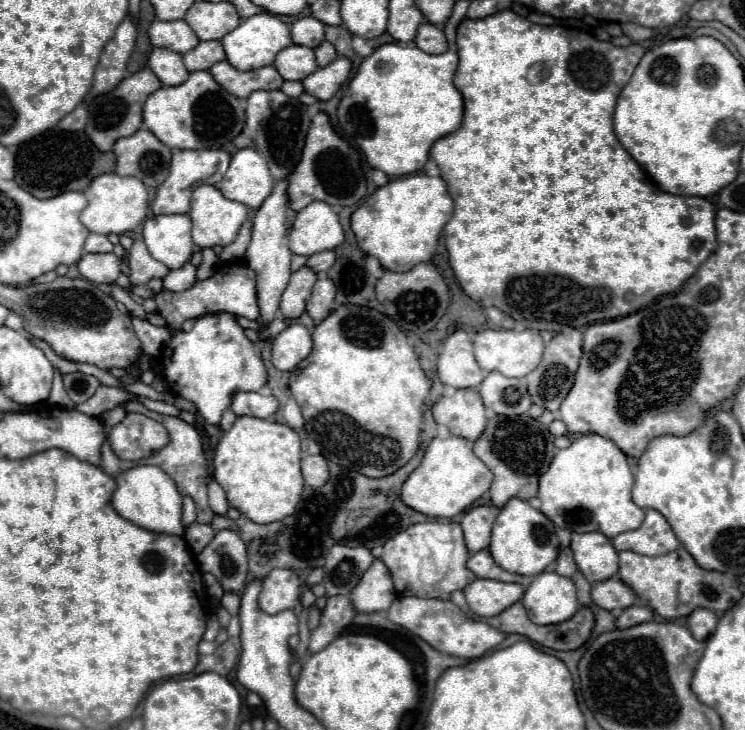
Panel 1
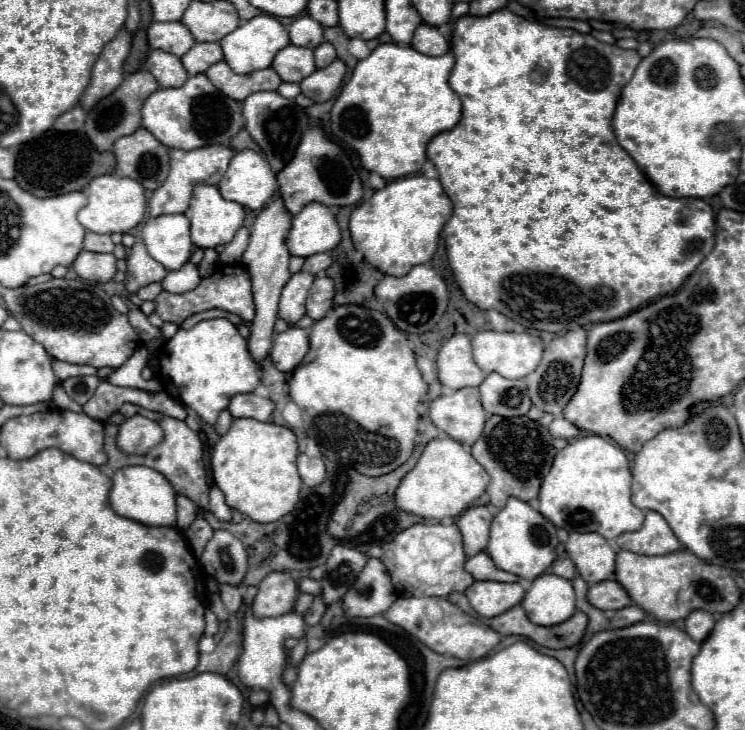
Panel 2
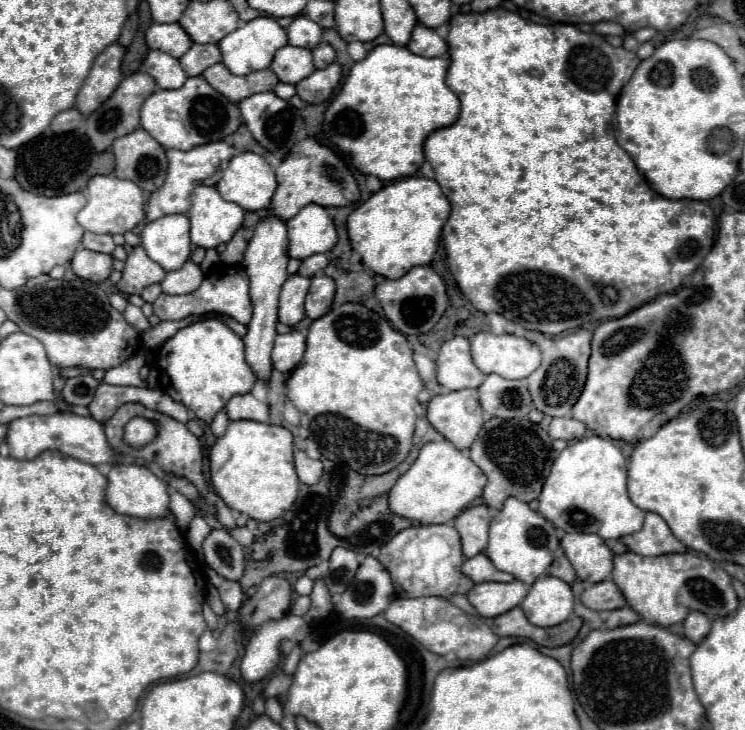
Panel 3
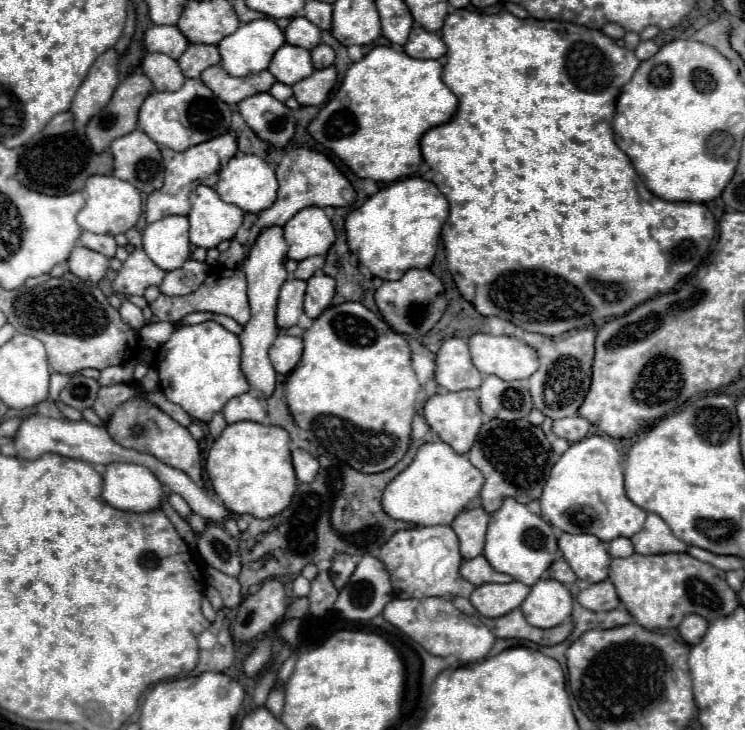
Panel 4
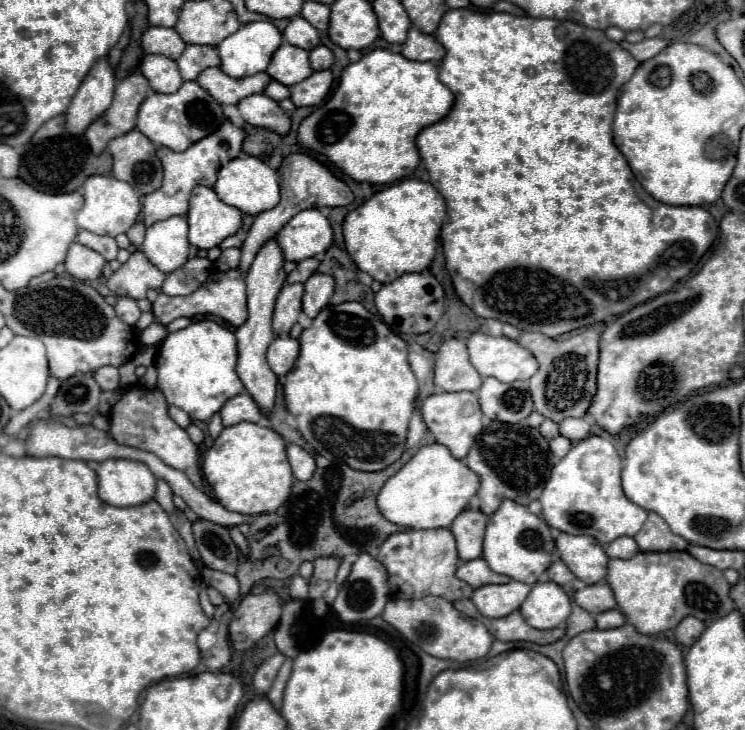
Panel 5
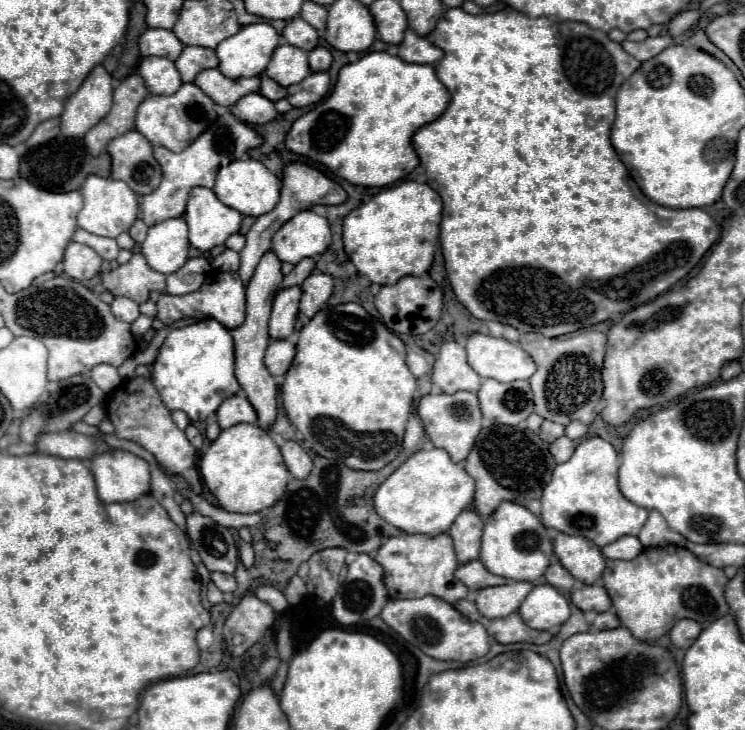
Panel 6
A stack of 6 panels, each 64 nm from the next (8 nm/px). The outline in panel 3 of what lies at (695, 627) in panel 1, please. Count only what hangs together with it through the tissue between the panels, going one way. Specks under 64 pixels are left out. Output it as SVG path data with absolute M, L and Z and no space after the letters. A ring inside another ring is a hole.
M690 612L684 620L684 636L692 640L694 644L700 644L700 640L710 632L710 618L702 612Z

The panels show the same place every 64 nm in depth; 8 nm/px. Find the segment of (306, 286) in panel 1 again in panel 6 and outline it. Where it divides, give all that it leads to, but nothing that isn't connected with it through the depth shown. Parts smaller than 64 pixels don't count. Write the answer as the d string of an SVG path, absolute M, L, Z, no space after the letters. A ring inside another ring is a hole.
M300 286L292 288L282 288L272 306L272 316L270 316L270 336L272 338L290 338L294 332L294 322L298 314L298 304L300 304Z

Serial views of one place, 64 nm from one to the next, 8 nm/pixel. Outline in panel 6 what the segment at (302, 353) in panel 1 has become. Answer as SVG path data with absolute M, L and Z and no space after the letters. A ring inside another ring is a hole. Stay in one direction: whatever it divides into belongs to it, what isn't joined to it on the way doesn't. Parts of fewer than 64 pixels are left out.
M272 340L268 350L266 350L266 368L270 370L272 376L284 376L294 360L296 346L290 340Z

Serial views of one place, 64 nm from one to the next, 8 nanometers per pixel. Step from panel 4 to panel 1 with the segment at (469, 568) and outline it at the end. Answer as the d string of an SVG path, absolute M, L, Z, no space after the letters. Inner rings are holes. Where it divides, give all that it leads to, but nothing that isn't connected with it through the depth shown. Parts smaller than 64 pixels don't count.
M480 550L476 554L472 554L468 558L468 568L478 576L478 578L492 578L492 580L500 580L500 582L522 582L524 576L520 574L512 574L500 566L496 566L496 562L492 560L488 550Z

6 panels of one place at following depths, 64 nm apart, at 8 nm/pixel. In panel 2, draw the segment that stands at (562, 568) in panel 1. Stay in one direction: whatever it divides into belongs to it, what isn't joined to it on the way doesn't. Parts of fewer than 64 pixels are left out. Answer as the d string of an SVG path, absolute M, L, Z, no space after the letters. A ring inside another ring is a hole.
M562 552L562 554L558 554L558 558L552 564L552 572L556 572L556 576L564 576L566 580L570 580L576 574L576 566L570 560L570 556L566 552Z

